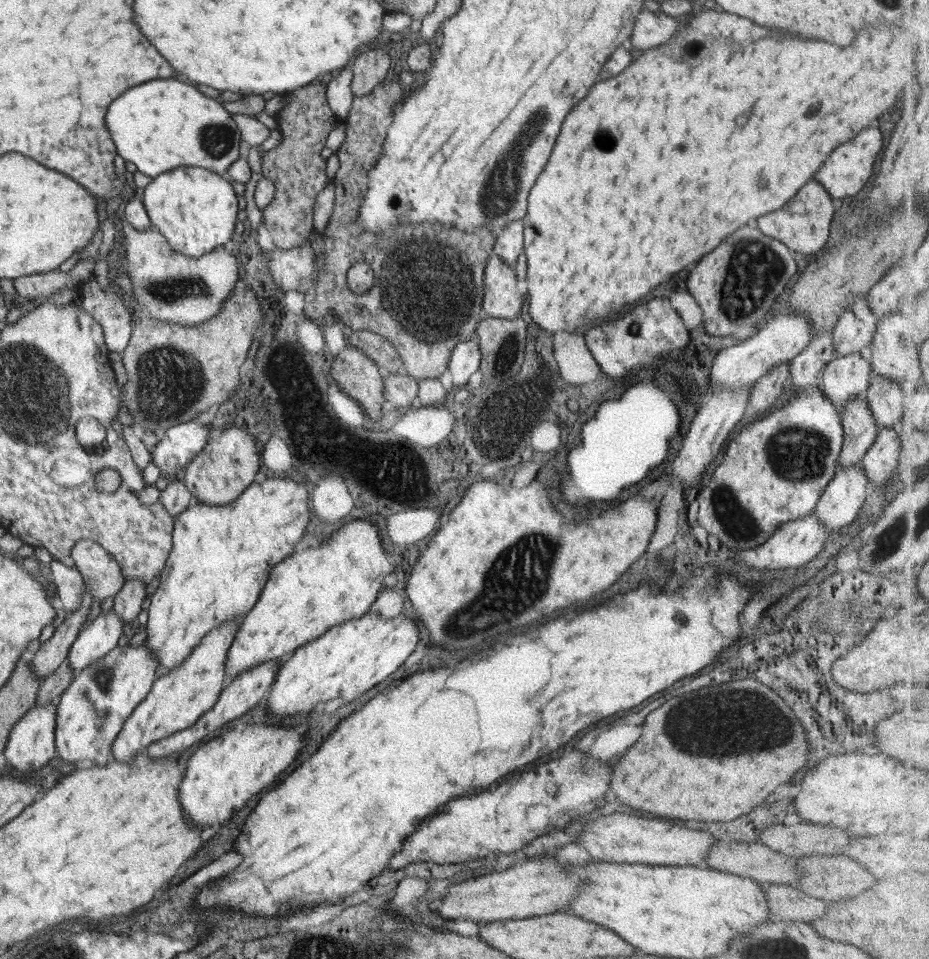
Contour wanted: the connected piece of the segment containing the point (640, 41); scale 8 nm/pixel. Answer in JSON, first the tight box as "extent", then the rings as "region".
{"extent":[630,8,680,51],"region":[[[644,8],[638,13],[630,40],[634,48],[642,51],[668,42],[677,33],[680,19],[666,13]]]}

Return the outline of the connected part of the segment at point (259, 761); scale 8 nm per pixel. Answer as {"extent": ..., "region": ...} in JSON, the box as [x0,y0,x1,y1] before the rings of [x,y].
{"extent":[179,723,306,826],"region":[[[260,723],[252,727],[232,727],[204,743],[186,764],[179,786],[179,803],[185,820],[197,826],[224,824],[232,814],[242,810],[252,796],[276,782],[276,776],[282,774],[306,746],[303,739],[304,736],[296,733],[296,728]]]}

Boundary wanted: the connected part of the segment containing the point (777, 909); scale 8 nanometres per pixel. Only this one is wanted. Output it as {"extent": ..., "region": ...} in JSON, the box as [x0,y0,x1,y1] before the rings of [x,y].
{"extent":[763,884,826,923],"region":[[[770,884],[765,885],[763,891],[774,919],[810,923],[826,914],[826,906],[822,906],[822,902],[813,901],[796,885]]]}

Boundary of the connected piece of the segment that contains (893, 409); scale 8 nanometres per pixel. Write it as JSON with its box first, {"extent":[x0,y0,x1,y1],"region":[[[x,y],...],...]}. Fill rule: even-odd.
{"extent":[864,374,905,427],"region":[[[872,374],[864,395],[878,427],[900,427],[900,420],[904,418],[905,392],[898,382]]]}

